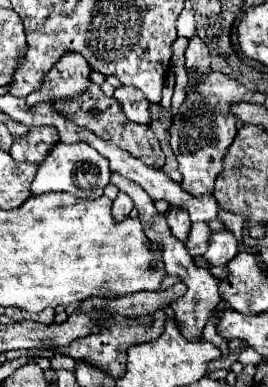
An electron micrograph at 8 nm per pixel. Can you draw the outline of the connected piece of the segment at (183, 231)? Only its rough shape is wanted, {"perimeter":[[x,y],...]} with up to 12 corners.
{"perimeter":[[187,211],[165,213],[173,235],[185,243],[191,231]]}

